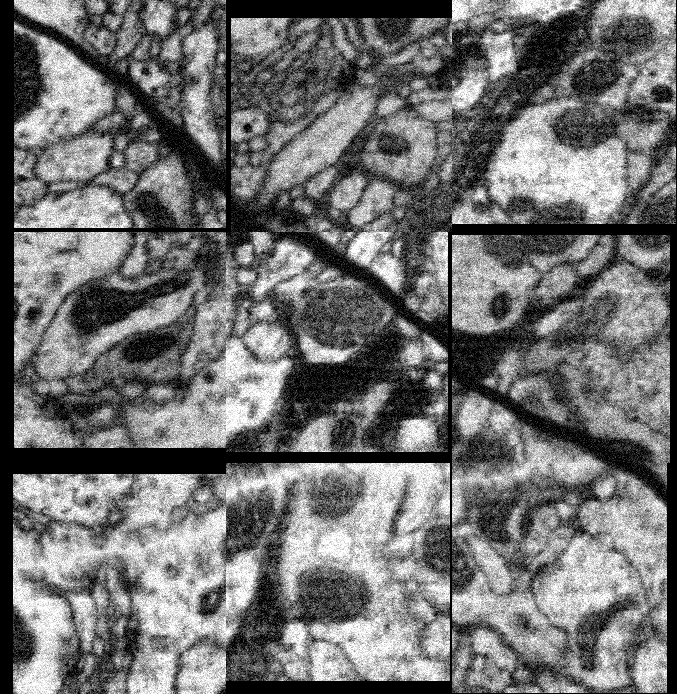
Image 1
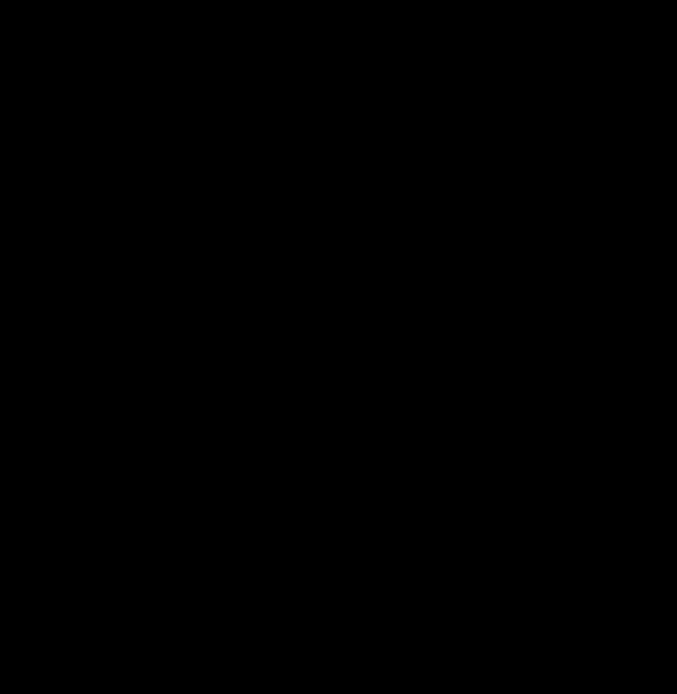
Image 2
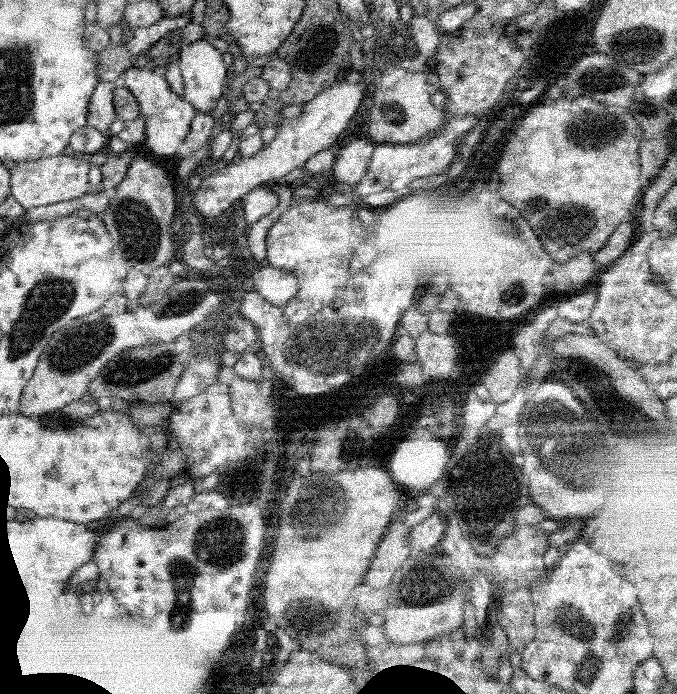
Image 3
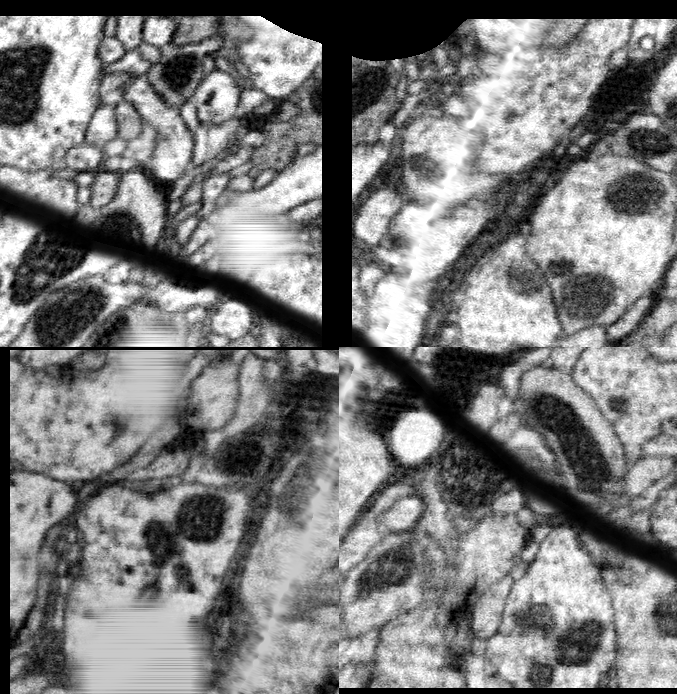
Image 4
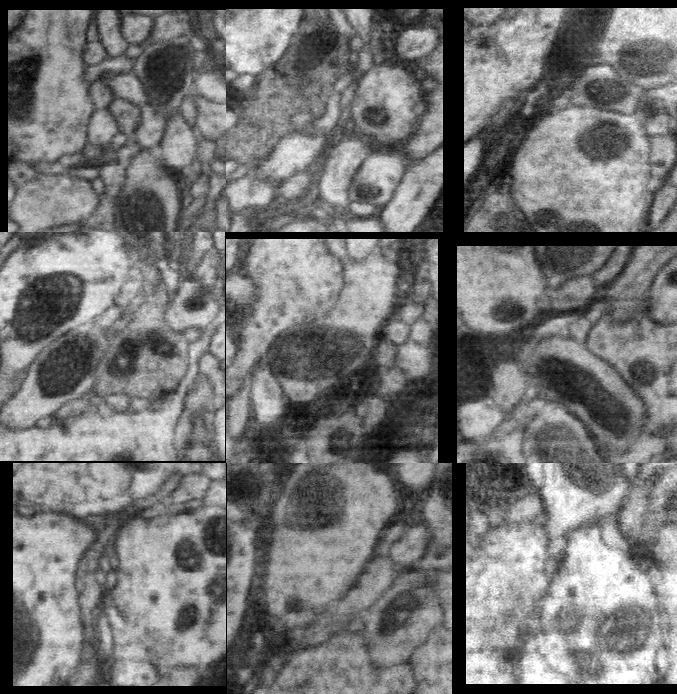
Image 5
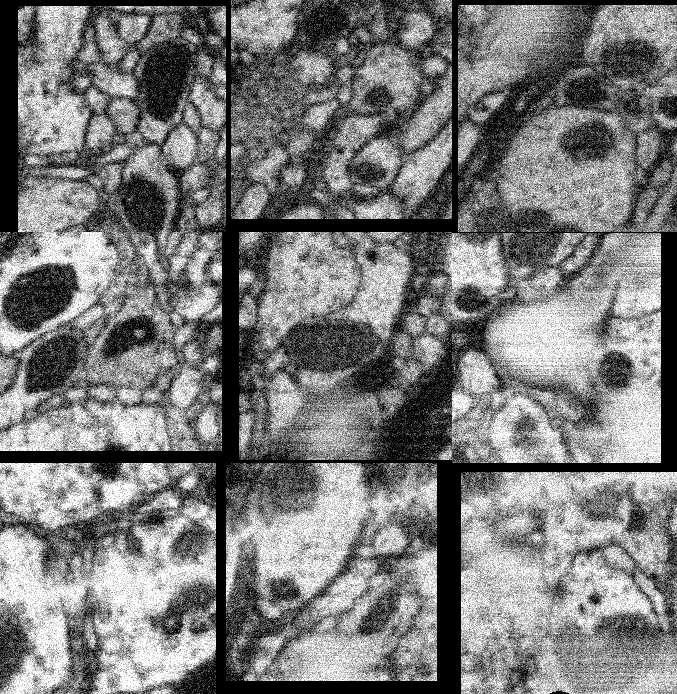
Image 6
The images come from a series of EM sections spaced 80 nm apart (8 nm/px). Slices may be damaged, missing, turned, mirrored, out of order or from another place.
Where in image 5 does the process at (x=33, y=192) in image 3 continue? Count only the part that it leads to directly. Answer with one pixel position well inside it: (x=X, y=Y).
(x=42, y=202)

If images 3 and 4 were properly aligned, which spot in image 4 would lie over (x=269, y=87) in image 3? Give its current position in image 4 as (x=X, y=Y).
(x=279, y=121)

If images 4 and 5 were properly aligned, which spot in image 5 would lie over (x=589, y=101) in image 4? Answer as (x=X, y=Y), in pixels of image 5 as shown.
(x=544, y=58)

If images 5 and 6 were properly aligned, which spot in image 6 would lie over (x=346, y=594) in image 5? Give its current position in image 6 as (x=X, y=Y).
(x=338, y=579)

